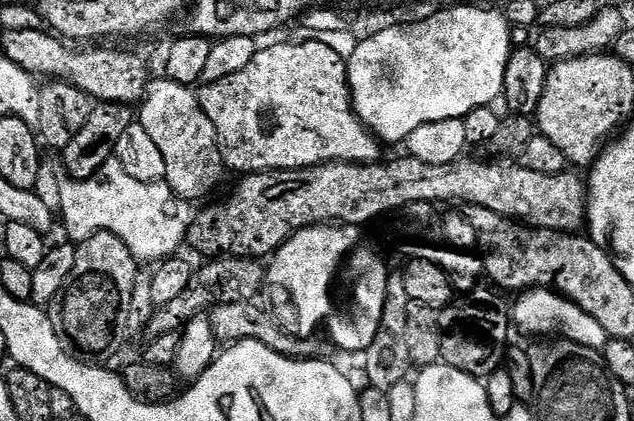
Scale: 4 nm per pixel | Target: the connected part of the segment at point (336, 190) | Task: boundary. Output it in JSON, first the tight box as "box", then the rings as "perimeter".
{"box":[186,156,586,260],"perimeter":[[[403,156],[391,162],[325,162],[299,170],[262,170],[258,174],[248,174],[237,179],[238,187],[219,206],[210,206],[193,215],[190,229],[186,231],[186,242],[196,253],[206,254],[202,256],[210,260],[229,257],[266,260],[306,226],[345,224],[362,228],[365,222],[374,222],[381,214],[390,214],[393,210],[401,212],[413,202],[458,202],[479,206],[539,230],[558,230],[562,234],[578,234],[586,226],[586,182],[578,179],[574,172],[545,174],[532,172],[521,164],[502,166],[506,164],[498,160],[481,162],[470,157],[463,156],[452,164],[439,166]]]}

